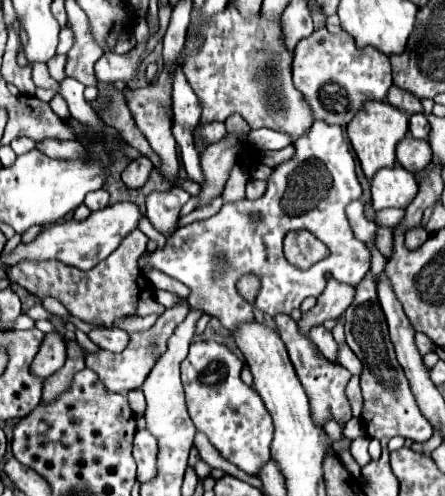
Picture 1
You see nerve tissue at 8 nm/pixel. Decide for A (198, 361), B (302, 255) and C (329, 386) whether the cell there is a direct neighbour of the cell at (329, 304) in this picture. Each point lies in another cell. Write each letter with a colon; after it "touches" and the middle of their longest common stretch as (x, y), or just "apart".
A: apart
B: apart
C: touches (300, 329)

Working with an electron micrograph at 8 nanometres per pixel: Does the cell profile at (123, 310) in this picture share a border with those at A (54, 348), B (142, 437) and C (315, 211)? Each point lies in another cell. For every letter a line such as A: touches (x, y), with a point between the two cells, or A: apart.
A: apart
B: apart
C: touches (139, 266)

